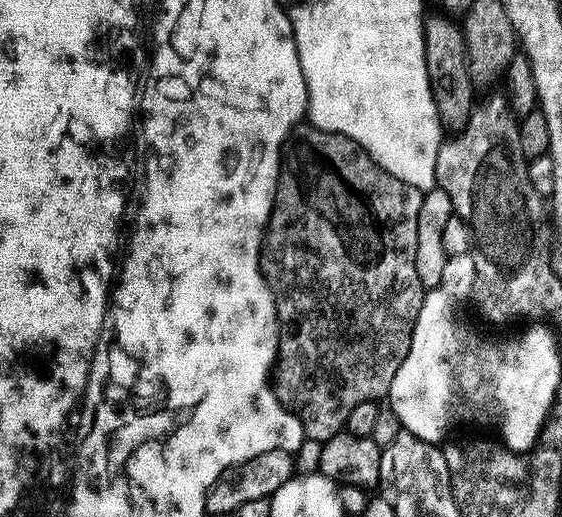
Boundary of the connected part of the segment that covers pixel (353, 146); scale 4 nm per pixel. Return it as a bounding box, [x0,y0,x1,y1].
[262,124,424,444]

